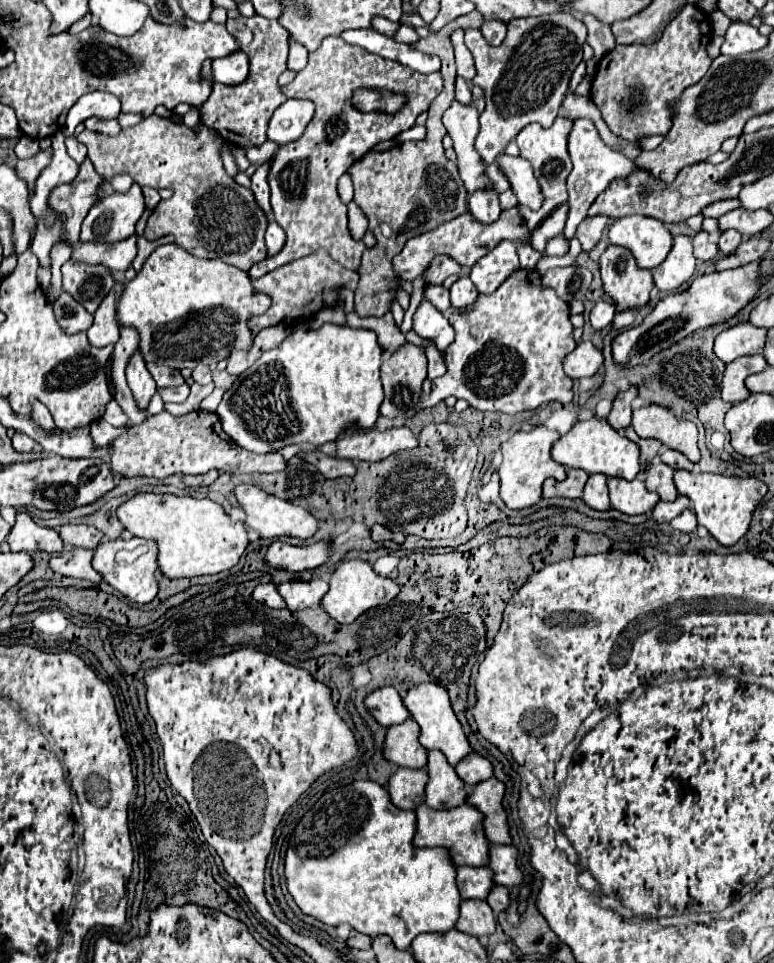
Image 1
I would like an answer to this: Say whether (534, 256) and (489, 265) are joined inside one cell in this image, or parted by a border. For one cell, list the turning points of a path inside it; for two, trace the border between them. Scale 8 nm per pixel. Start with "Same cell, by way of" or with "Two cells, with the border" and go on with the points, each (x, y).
Two cells, with the border (520, 268), (520, 261), (518, 258), (517, 249), (520, 246), (530, 244)

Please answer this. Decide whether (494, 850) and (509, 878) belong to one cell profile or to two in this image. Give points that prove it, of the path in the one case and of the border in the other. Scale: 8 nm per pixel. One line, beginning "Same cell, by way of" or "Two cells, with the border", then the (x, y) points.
Same cell, by way of (512, 865)

